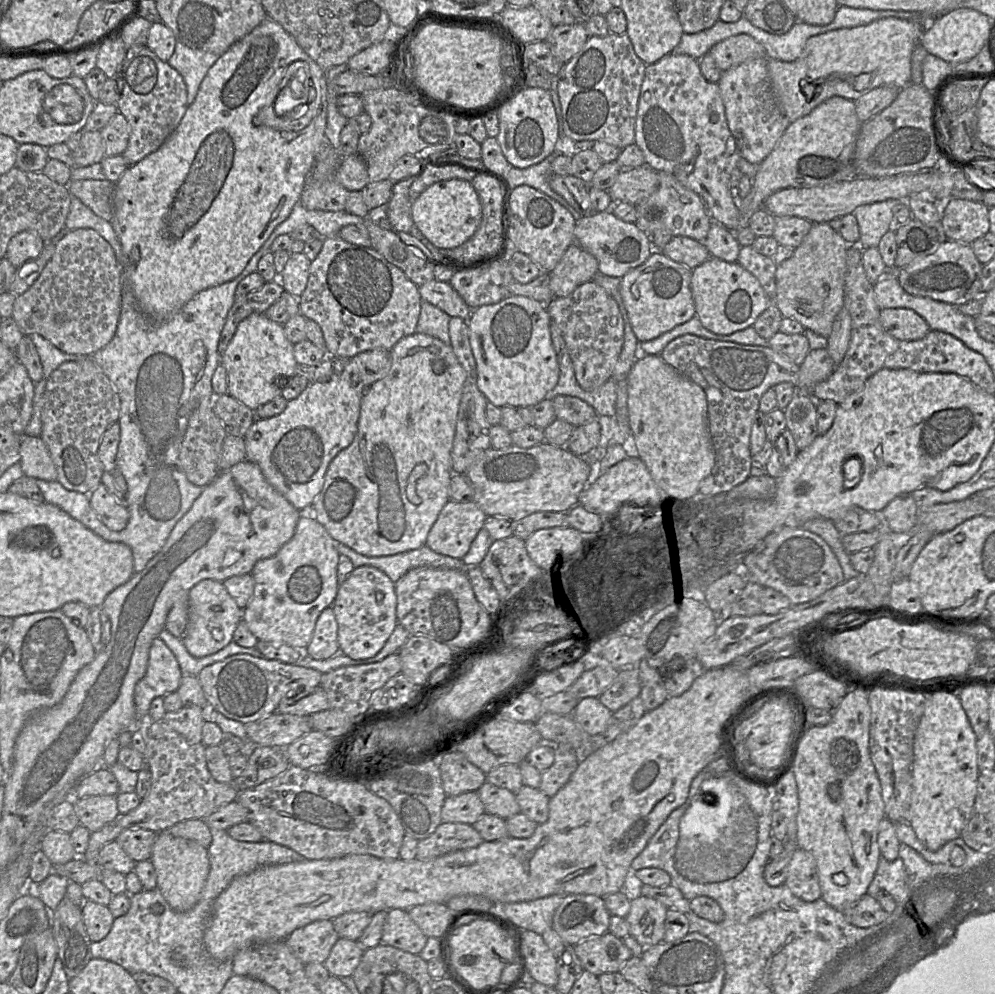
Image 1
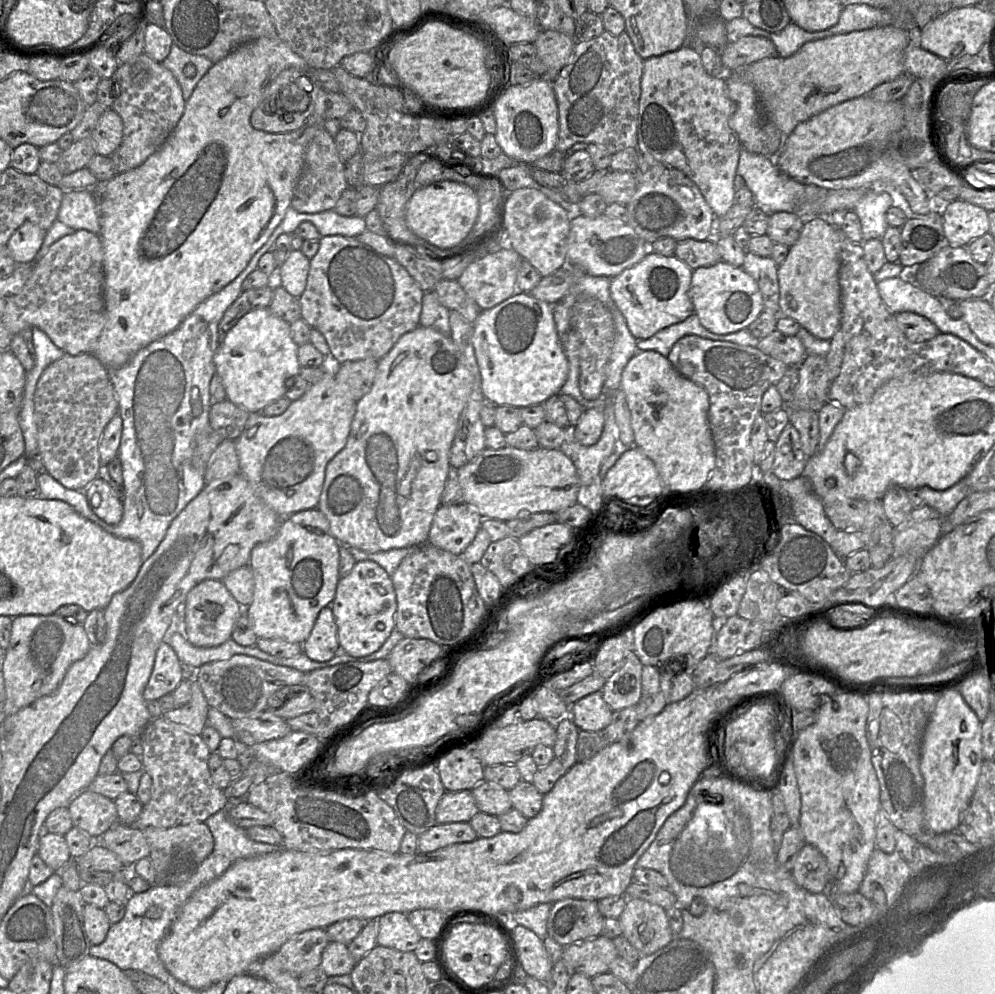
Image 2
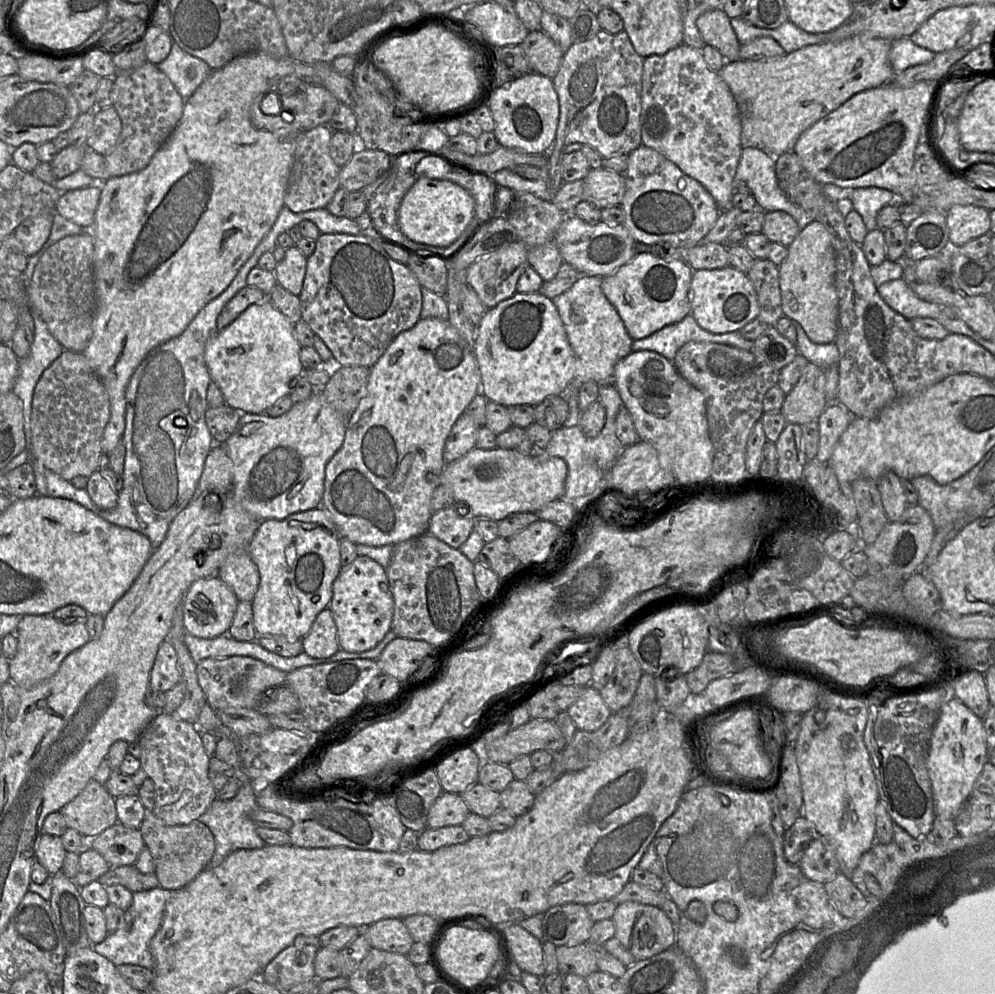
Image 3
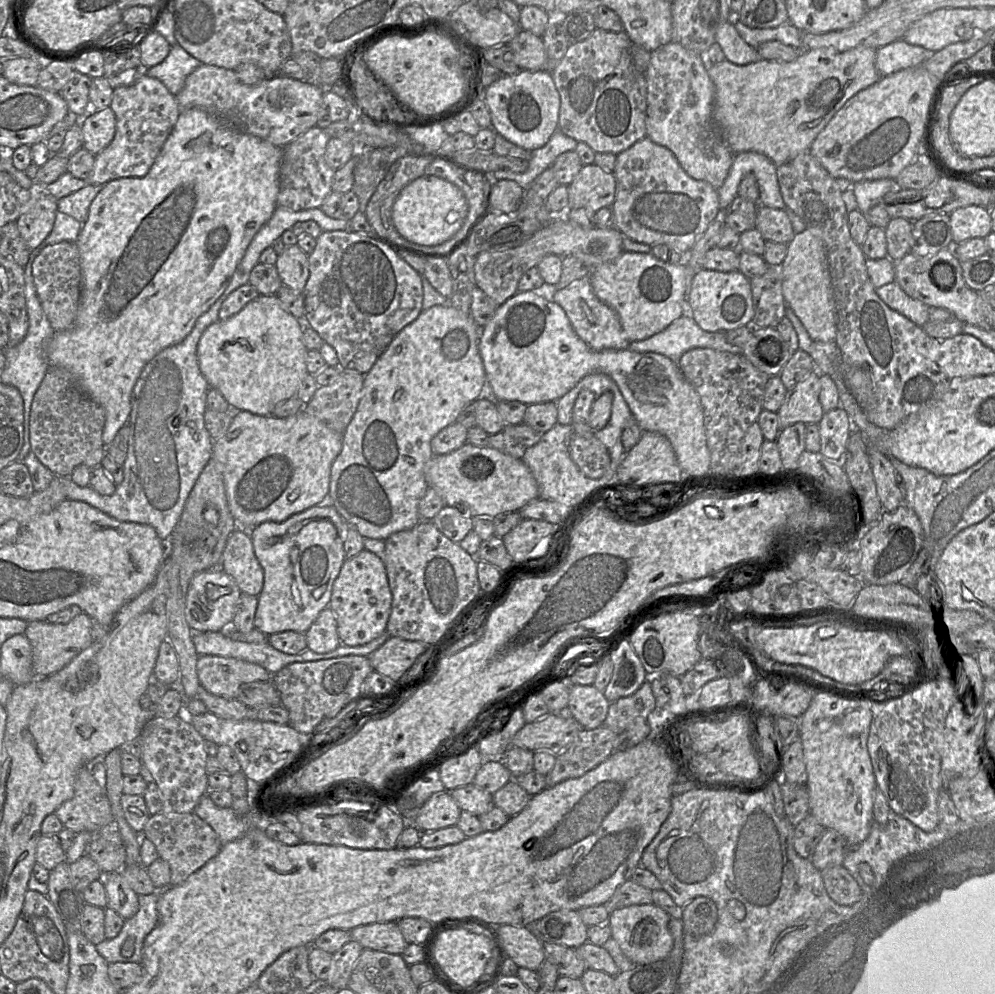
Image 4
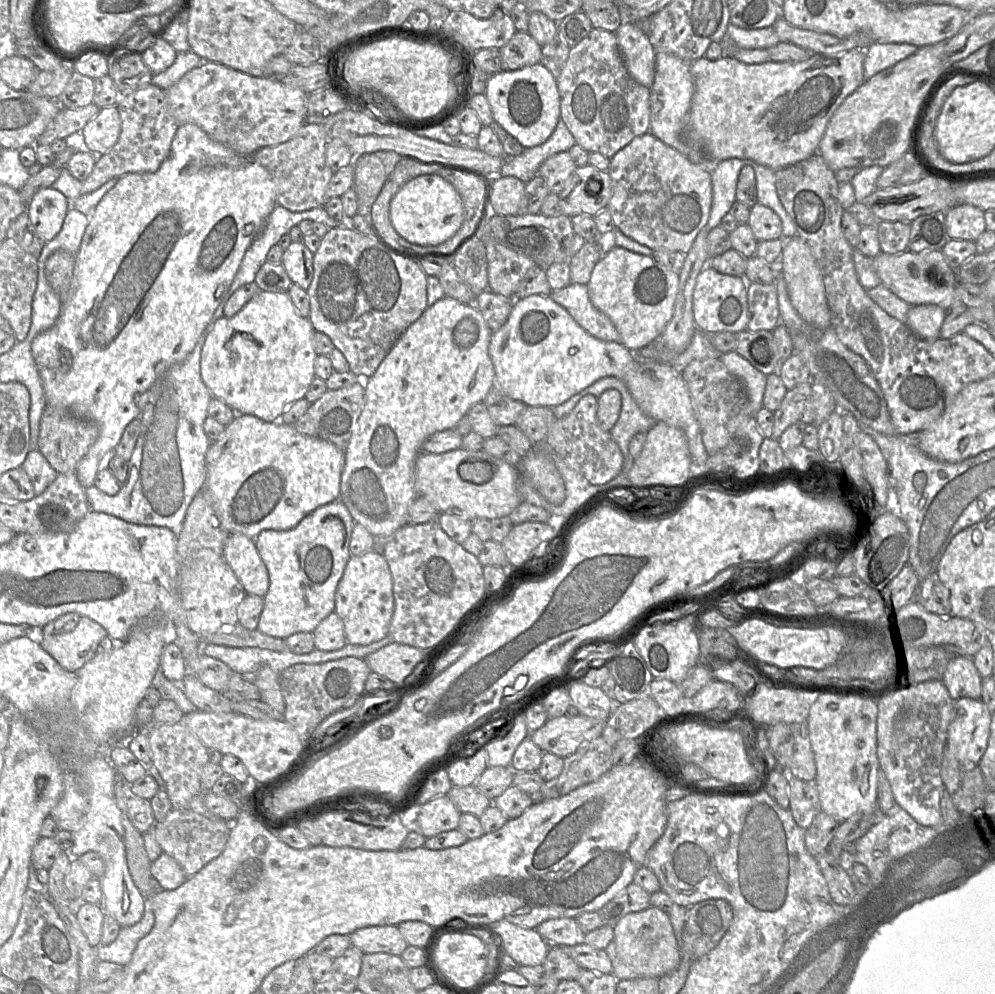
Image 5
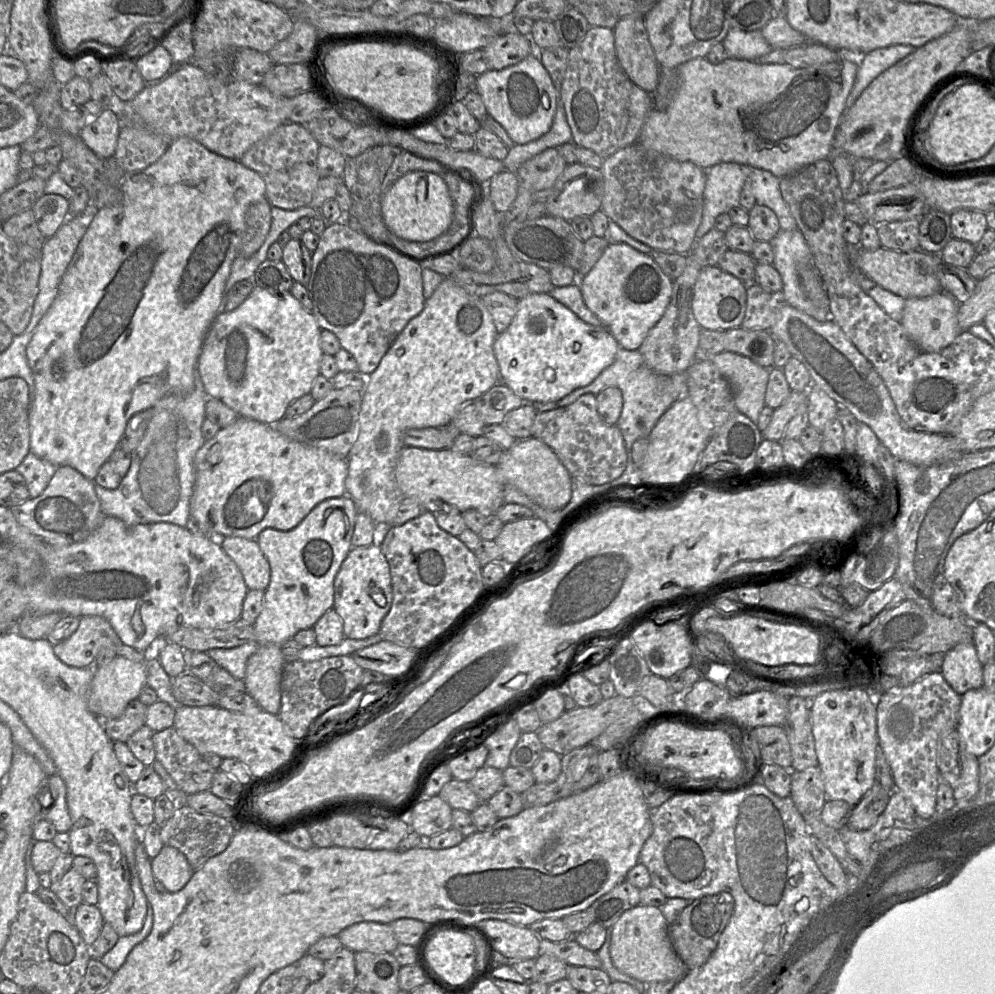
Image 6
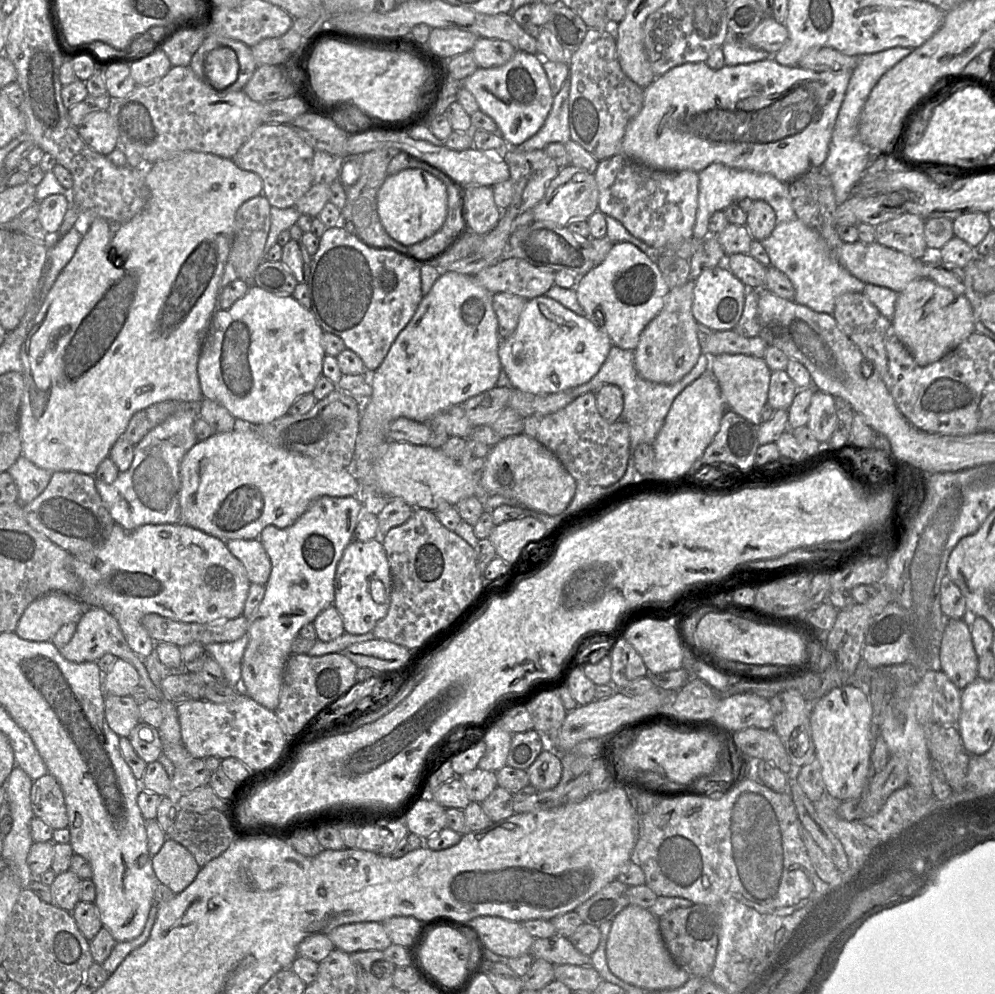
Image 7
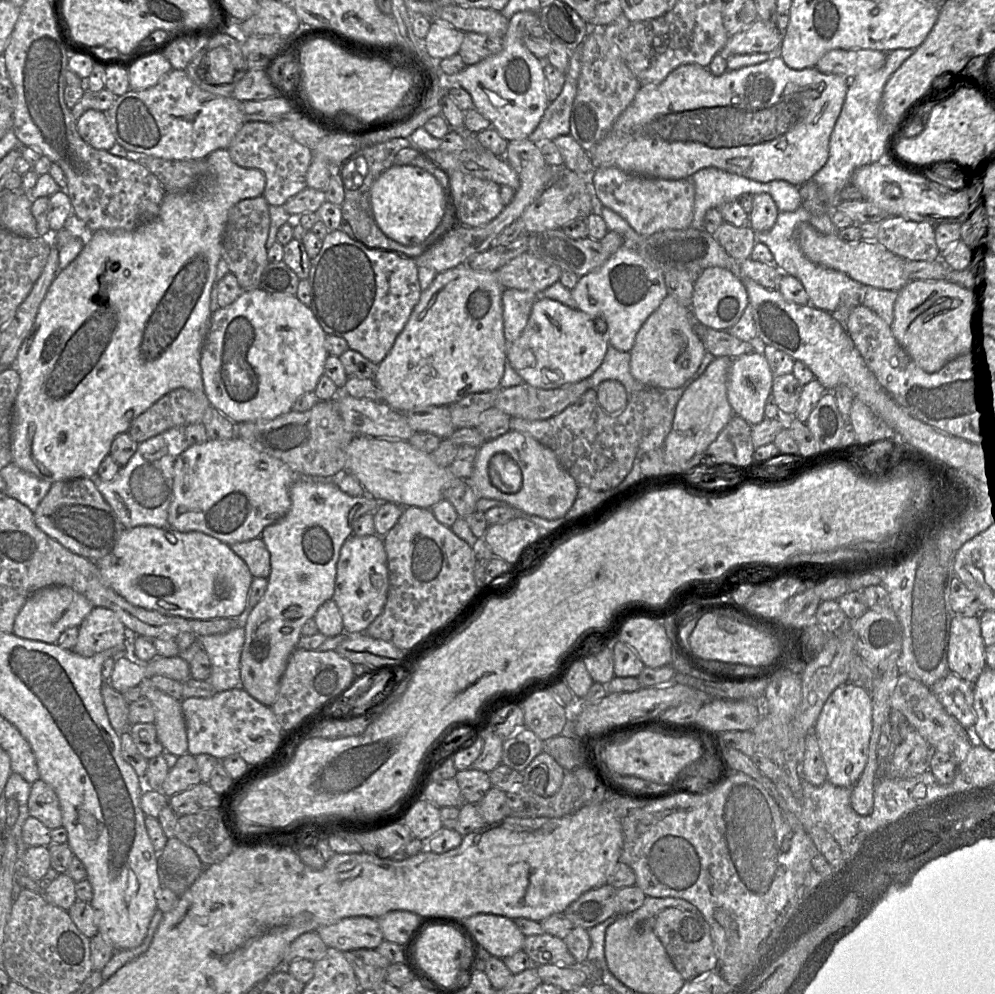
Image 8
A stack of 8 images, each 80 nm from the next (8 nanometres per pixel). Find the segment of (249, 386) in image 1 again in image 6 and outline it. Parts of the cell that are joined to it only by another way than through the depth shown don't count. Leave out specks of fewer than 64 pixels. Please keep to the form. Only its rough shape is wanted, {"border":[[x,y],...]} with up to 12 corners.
{"border":[[255,286],[198,357],[208,397],[268,425],[310,393],[321,330]]}

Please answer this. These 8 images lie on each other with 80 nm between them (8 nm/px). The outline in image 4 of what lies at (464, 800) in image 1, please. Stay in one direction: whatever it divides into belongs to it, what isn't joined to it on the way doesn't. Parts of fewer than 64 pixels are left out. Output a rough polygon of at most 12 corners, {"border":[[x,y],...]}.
{"border":[[450,791],[432,795],[414,825],[421,832],[456,826],[462,810]]}

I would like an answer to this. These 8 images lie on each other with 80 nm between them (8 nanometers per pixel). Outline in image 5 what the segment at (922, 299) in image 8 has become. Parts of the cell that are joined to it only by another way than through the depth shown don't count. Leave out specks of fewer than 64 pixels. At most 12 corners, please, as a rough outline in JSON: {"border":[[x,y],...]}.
{"border":[[912,305],[906,326],[919,338],[940,338],[947,311]]}

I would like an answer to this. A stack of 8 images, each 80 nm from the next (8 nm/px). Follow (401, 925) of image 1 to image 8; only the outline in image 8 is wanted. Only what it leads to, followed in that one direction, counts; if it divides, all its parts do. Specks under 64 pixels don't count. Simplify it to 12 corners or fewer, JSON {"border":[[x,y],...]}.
{"border":[[348,917],[316,930],[328,948],[376,949],[377,918]]}

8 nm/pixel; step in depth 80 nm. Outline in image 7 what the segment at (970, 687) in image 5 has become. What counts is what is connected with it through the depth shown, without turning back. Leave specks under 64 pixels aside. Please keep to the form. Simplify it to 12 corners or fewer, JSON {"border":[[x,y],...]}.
{"border":[[970,616],[948,619],[941,670],[964,689],[978,677]]}

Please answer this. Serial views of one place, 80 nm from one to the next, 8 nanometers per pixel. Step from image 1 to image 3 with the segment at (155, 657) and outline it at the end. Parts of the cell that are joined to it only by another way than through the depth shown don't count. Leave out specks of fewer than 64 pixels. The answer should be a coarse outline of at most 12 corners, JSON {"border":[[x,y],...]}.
{"border":[[168,640],[157,651],[149,690],[167,692],[181,681]]}

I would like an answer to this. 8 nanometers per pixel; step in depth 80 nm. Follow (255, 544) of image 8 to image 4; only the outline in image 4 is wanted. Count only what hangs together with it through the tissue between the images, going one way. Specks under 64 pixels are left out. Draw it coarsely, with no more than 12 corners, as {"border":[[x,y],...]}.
{"border":[[248,531],[230,534],[220,568],[258,597],[264,573]]}

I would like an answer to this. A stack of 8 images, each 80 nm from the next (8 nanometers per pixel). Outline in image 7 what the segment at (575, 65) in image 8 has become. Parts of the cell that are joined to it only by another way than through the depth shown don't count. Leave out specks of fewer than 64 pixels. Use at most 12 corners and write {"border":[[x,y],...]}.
{"border":[[567,79],[537,133],[513,147],[542,150],[570,137]]}

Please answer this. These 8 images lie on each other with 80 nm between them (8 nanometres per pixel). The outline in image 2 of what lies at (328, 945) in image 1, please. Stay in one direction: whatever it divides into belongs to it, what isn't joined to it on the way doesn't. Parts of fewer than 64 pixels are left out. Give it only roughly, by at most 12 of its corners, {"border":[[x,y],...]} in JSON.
{"border":[[326,928],[290,937],[277,951],[296,977],[320,966]]}

